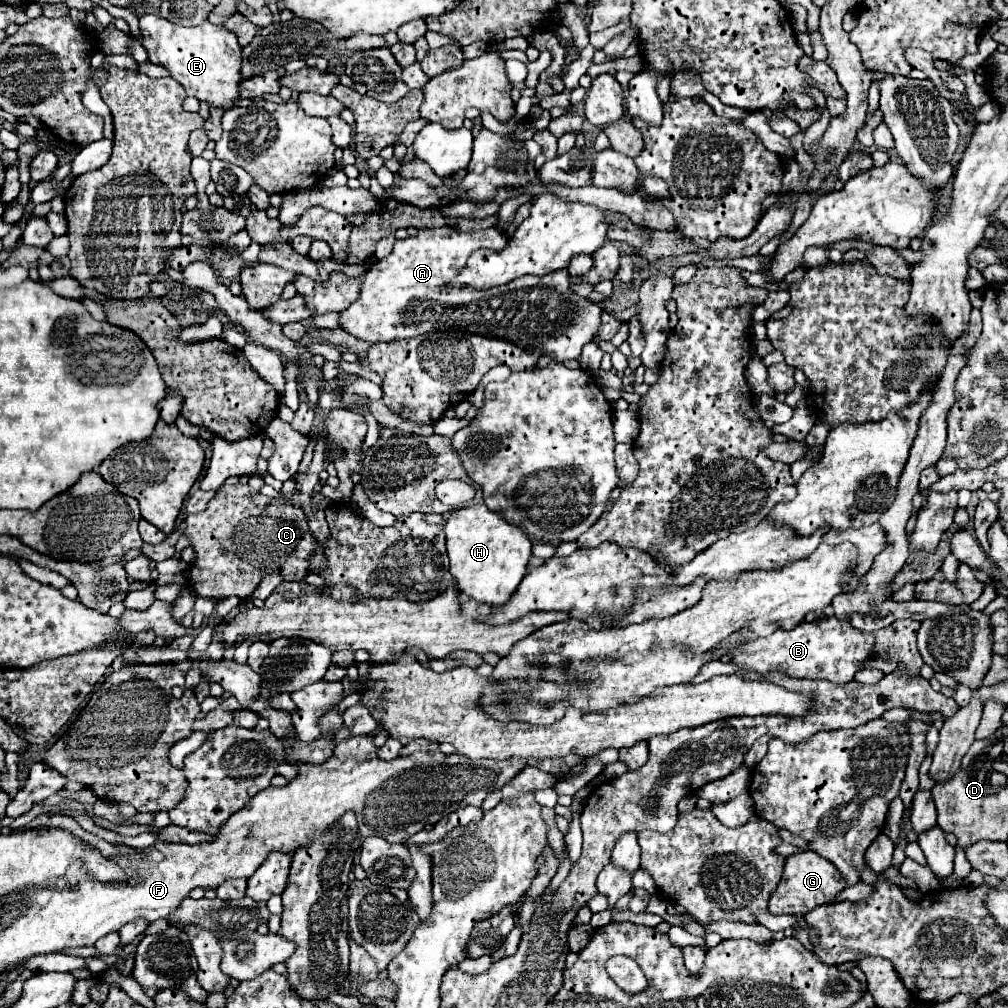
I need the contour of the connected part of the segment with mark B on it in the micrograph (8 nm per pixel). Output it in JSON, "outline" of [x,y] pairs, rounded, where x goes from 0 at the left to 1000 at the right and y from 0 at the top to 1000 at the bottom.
{"outline":[[[815,612],[806,618],[796,616],[784,626],[772,624],[764,632],[754,632],[754,634],[746,634],[744,628],[730,628],[728,632],[724,632],[724,636],[720,636],[720,640],[724,640],[724,650],[728,654],[726,658],[732,660],[734,664],[748,664],[752,668],[776,666],[792,674],[819,674],[823,678],[839,678],[845,676],[847,670],[855,664],[855,660],[865,652],[867,634],[869,632],[865,628],[855,628],[847,624],[841,616],[831,616],[829,612]]]}

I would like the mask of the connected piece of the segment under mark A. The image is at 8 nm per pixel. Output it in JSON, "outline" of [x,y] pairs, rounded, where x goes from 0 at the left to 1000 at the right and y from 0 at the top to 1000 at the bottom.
{"outline":[[[446,225],[419,227],[413,235],[395,237],[389,251],[373,259],[361,273],[359,291],[355,299],[337,311],[335,324],[365,340],[454,326],[502,336],[526,350],[550,350],[554,360],[573,356],[577,344],[593,330],[597,309],[585,297],[565,289],[563,269],[544,271],[542,275],[516,275],[484,289],[442,287],[442,279],[456,271],[466,251],[476,245],[500,247],[502,239],[504,235],[490,225],[464,231]]]}

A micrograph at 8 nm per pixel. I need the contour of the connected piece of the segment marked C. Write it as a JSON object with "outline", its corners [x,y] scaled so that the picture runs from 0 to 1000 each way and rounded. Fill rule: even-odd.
{"outline":[[[222,481],[206,505],[183,515],[183,531],[190,535],[194,557],[188,561],[188,580],[194,590],[208,594],[238,592],[246,594],[258,576],[268,568],[280,568],[280,576],[300,576],[308,568],[308,553],[312,551],[315,537],[306,525],[306,515],[300,501],[280,497],[278,493],[264,493],[258,487],[248,487],[246,481]]]}

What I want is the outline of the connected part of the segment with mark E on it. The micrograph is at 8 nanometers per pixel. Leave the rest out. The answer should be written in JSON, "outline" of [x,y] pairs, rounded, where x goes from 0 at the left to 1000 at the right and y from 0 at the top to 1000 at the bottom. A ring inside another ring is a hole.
{"outline":[[[145,13],[139,17],[139,35],[141,45],[147,51],[147,61],[167,68],[171,78],[183,86],[185,94],[194,96],[196,100],[204,100],[206,104],[218,106],[222,110],[234,106],[240,82],[240,47],[228,29],[208,21],[202,21],[196,27],[181,27],[157,15]]]}

